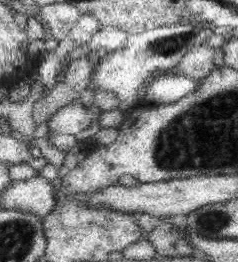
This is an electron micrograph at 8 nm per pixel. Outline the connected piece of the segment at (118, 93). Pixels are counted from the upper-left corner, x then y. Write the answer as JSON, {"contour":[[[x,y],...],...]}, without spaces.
{"contour":[[[183,22],[163,25],[134,35],[127,34],[126,47],[120,50],[103,52],[102,59],[91,72],[88,89],[90,92],[106,91],[120,101],[120,111],[128,111],[134,106],[137,89],[146,85],[154,76],[154,71],[171,69],[197,45],[204,44],[213,27],[209,23]]]}

